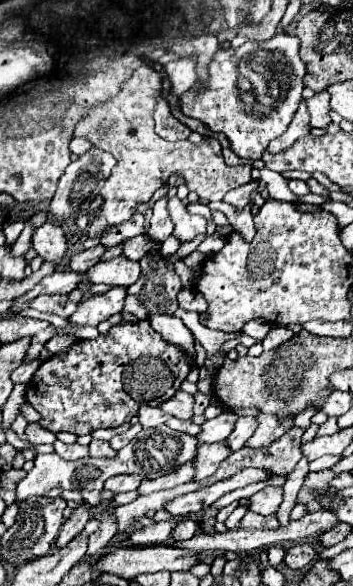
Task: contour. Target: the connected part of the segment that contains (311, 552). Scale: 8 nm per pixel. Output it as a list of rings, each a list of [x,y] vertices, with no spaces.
[[[296,543],[286,551],[284,563],[290,569],[306,569],[310,567],[318,557],[318,549],[312,543]]]

